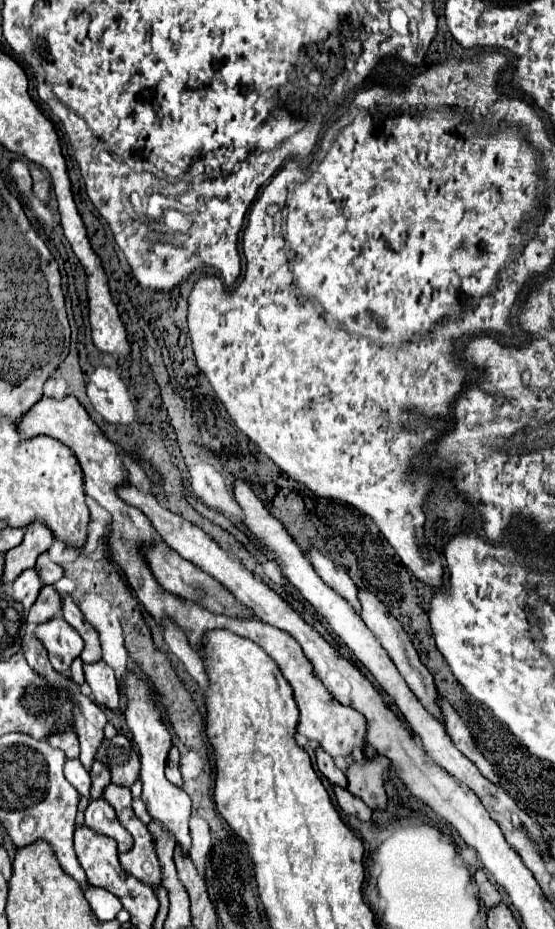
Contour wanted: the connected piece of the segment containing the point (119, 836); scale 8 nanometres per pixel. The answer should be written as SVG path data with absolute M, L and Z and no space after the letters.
M104 799L98 801L90 801L88 809L86 809L86 825L96 831L98 835L106 835L116 839L118 843L118 851L126 853L130 851L130 833L126 833L126 829L122 829L114 809L110 809L110 805Z

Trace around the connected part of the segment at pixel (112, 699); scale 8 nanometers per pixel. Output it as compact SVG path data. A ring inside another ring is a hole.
M100 659L96 663L84 665L84 675L86 675L86 683L92 689L96 705L102 705L108 709L118 709L120 691L118 691L118 683L114 677L114 669L110 669Z

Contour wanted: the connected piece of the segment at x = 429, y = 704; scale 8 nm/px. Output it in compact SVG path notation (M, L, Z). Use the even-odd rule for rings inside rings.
M360 589L358 597L360 597L360 603L362 603L362 613L360 613L360 617L362 617L362 621L366 623L366 627L370 627L370 631L374 633L374 637L376 637L376 639L380 641L380 645L386 649L386 653L388 653L390 659L394 661L396 669L398 669L400 675L406 679L408 687L410 687L412 693L418 697L418 701L426 707L426 711L432 713L440 723L444 723L442 709L440 709L440 705L438 705L438 693L436 693L436 687L434 687L432 673L430 673L430 671L424 667L424 663L420 661L420 657L418 657L418 653L416 653L416 649L414 649L410 637L406 635L406 631L402 629L402 625L398 623L398 619L392 617L392 615L386 611L384 603L382 603L374 593L370 593L370 591L366 591L366 589Z

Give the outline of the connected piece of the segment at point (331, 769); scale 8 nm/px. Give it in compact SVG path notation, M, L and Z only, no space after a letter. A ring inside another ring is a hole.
M316 749L316 765L320 769L320 773L332 783L332 785L338 785L338 787L344 787L346 789L346 775L334 765L334 759L328 755L328 753L322 753L320 749Z

